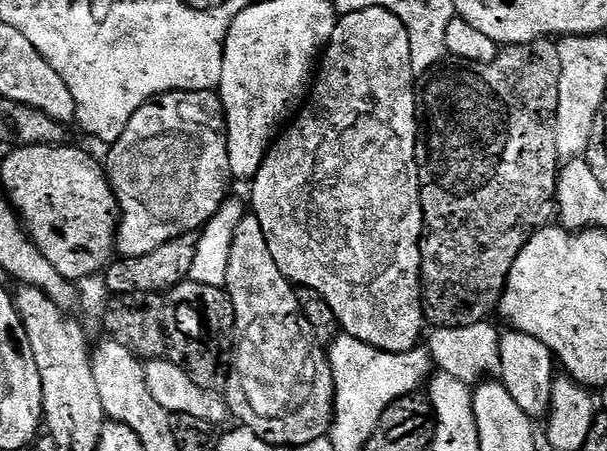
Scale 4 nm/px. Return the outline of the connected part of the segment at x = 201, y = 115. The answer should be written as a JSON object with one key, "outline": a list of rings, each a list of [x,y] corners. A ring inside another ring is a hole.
{"outline":[[[195,91],[194,93],[159,93],[152,101],[143,103],[135,115],[131,115],[131,123],[119,135],[117,141],[108,146],[109,154],[103,157],[105,173],[109,176],[111,187],[115,191],[117,208],[119,210],[119,220],[117,223],[117,247],[116,252],[121,257],[142,257],[151,255],[155,247],[163,247],[171,239],[181,237],[185,233],[197,233],[204,229],[212,217],[221,210],[222,205],[227,200],[225,192],[229,189],[231,174],[229,171],[229,148],[227,147],[227,123],[225,122],[225,108],[220,96],[213,91]]]}

